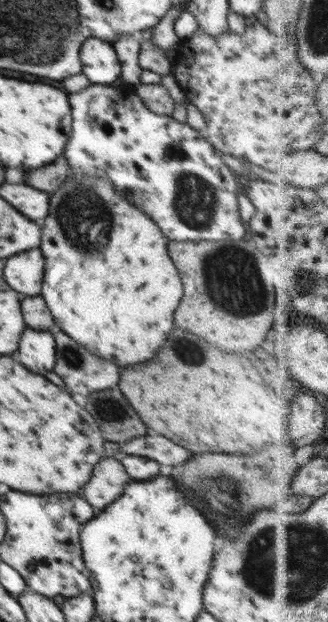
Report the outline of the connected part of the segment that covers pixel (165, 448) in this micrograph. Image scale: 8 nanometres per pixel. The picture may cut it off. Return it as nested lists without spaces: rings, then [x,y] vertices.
[[[145,435],[139,439],[133,439],[123,445],[123,453],[127,455],[141,455],[149,457],[161,465],[179,465],[187,459],[187,453],[183,447],[175,445],[173,441],[161,437],[161,435]]]

